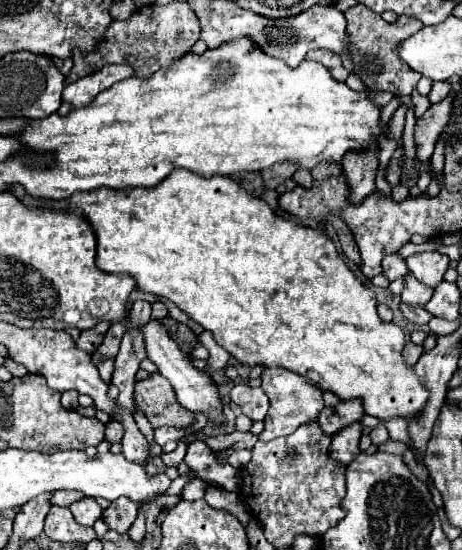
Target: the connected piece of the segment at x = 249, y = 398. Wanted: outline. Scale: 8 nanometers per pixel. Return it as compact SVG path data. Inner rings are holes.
M237 383L231 389L231 401L241 407L241 411L254 422L263 421L269 409L269 399L261 387L252 388L245 383Z

